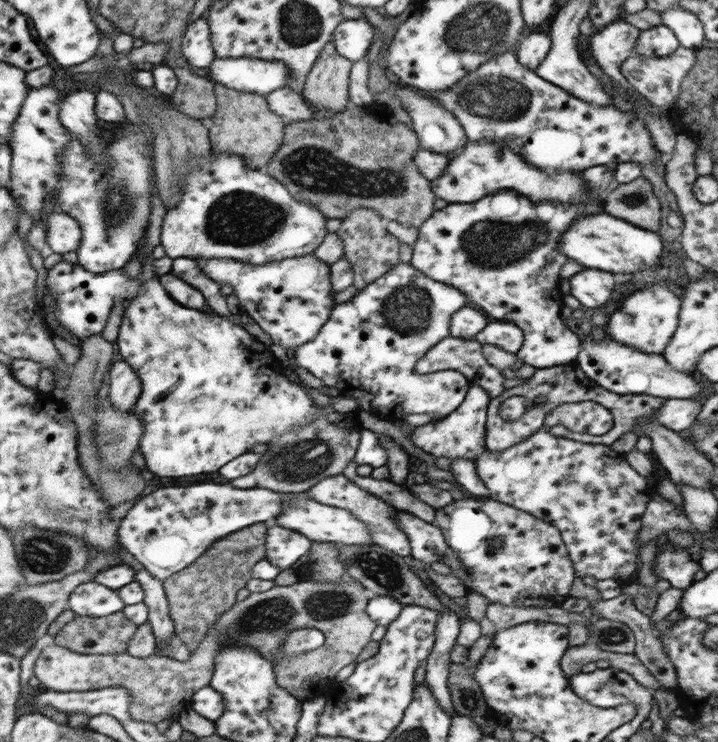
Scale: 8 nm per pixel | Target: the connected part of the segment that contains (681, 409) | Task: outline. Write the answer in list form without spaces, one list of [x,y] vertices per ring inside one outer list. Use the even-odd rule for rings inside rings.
[[[693,398],[665,399],[658,409],[656,420],[670,430],[688,429],[701,418],[701,404]]]

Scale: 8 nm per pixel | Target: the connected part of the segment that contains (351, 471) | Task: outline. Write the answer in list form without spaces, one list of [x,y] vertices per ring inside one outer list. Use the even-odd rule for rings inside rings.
[[[352,461],[343,471],[343,475],[351,482],[354,482],[358,488],[370,492],[373,496],[388,502],[397,510],[410,512],[416,518],[424,520],[431,524],[436,517],[436,509],[429,504],[420,501],[419,498],[412,495],[402,484],[392,483],[389,480],[376,480],[369,477],[360,477],[357,475],[356,469],[358,464]]]

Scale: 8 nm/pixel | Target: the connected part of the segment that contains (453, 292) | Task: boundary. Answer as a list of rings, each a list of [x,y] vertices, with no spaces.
[[[398,263],[392,267],[386,274],[377,278],[372,284],[367,284],[363,289],[360,289],[354,297],[342,303],[336,303],[331,310],[328,320],[322,325],[320,332],[306,344],[303,344],[295,349],[294,360],[299,366],[306,368],[316,378],[320,378],[325,386],[338,388],[342,391],[341,398],[353,398],[357,402],[358,410],[365,410],[382,420],[396,421],[400,420],[402,414],[432,414],[433,420],[438,421],[446,418],[451,412],[454,412],[462,404],[465,399],[466,393],[471,386],[470,381],[464,374],[453,371],[438,371],[435,373],[417,373],[415,366],[436,343],[440,342],[443,338],[450,335],[450,321],[451,316],[462,307],[474,306],[467,298],[466,294],[460,292],[457,288],[444,284],[442,281],[431,279],[429,276],[414,268],[410,263]]]

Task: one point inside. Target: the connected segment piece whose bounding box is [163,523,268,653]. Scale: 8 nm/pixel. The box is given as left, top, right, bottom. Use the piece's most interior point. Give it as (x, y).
(197, 596)

